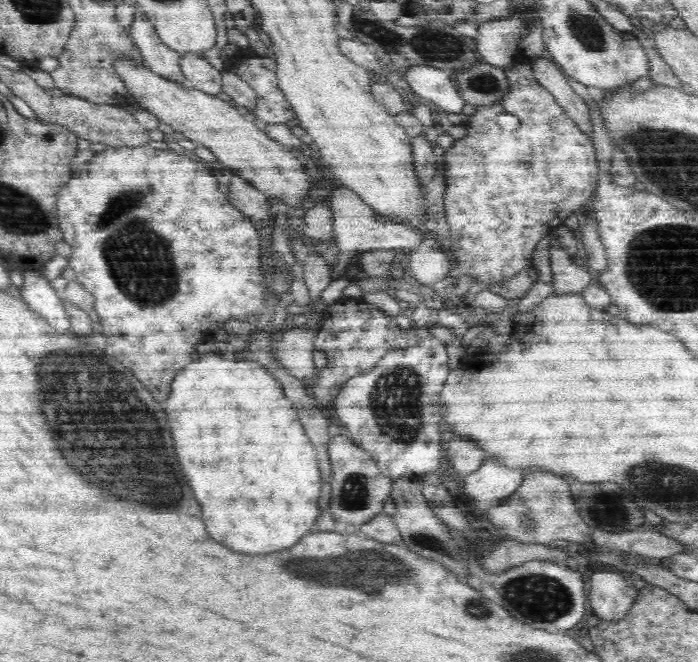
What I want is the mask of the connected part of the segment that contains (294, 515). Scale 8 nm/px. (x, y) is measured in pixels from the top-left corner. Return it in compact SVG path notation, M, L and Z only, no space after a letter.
M206 354L202 360L188 364L182 372L176 374L174 384L172 384L172 392L170 392L170 400L166 400L166 418L168 418L168 428L172 432L172 440L176 440L174 450L176 450L180 468L182 468L186 480L188 480L188 484L192 486L198 504L202 506L202 516L204 516L206 528L212 534L212 538L216 538L216 542L228 546L230 550L240 550L242 554L268 554L268 552L276 552L276 550L282 550L282 548L290 548L304 534L312 532L312 526L316 524L316 520L318 520L316 516L320 512L320 508L318 508L320 472L318 472L316 452L314 452L314 446L310 444L308 436L302 430L296 408L284 396L280 383L276 381L274 376L268 374L263 366L256 364L256 362L248 362L248 360L232 362L232 360L226 360L226 358L216 356L216 354Z

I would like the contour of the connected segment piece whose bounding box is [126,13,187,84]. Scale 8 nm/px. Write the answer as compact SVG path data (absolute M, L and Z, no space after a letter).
M135 13L126 31L139 47L143 62L149 69L169 81L187 83L180 68L180 53L162 42L154 25L142 13Z

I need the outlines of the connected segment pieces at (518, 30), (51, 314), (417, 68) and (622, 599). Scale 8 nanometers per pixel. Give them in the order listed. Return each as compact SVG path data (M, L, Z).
M524 14L482 23L475 38L480 60L507 72L513 71L516 68L512 67L514 56L519 51L520 39L529 31L528 23L528 17Z
M27 273L21 290L13 292L17 293L34 312L48 320L48 324L56 332L71 332L70 317L66 314L64 302L44 275Z
M414 65L409 69L406 69L403 73L409 86L412 88L418 96L434 102L440 109L447 111L448 113L460 113L464 108L465 102L462 100L455 82L452 81L452 71L446 69L434 68L431 66Z
M594 570L588 598L598 618L622 618L636 600L638 590L618 570Z

